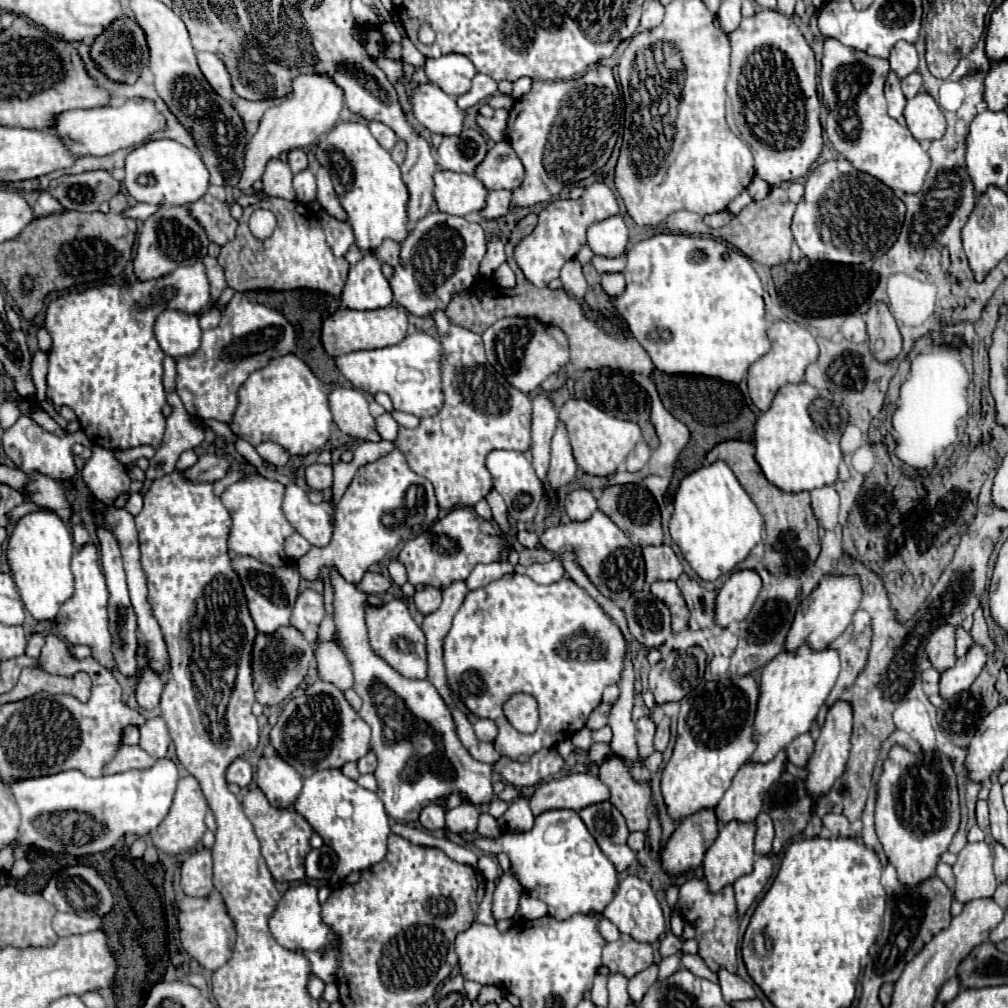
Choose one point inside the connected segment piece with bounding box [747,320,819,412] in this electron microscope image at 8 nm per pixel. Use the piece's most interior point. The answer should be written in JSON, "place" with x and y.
{"place":[793,348]}

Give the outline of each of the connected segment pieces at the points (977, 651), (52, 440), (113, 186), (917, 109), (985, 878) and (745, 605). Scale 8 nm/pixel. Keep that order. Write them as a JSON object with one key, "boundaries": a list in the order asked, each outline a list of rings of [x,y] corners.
{"boundaries":[[[[973,644],[971,650],[963,658],[959,658],[953,668],[941,674],[941,680],[939,680],[941,698],[947,700],[967,690],[973,684],[973,680],[979,676],[985,662],[987,662],[987,652],[979,644]]],[[[21,416],[11,428],[5,430],[3,450],[13,460],[13,464],[17,468],[21,468],[23,472],[39,472],[39,474],[45,474],[45,476],[55,478],[55,480],[73,482],[73,478],[77,474],[77,468],[75,468],[75,462],[73,462],[71,446],[79,441],[88,441],[90,447],[93,445],[81,429],[75,433],[67,433],[65,438],[61,438],[61,436],[55,436],[55,434],[47,432],[45,428],[41,428],[33,418]]],[[[109,172],[65,174],[51,180],[49,192],[67,210],[97,212],[103,202],[109,202],[121,192],[121,182]]],[[[921,90],[905,106],[905,120],[911,134],[921,140],[939,140],[945,134],[945,116],[937,102]]],[[[985,842],[967,844],[953,864],[955,888],[953,896],[961,904],[973,898],[993,896],[997,888],[997,880],[993,876],[993,854]]],[[[755,570],[735,572],[717,592],[715,624],[727,628],[733,622],[741,622],[751,612],[759,590],[761,578]]]]}

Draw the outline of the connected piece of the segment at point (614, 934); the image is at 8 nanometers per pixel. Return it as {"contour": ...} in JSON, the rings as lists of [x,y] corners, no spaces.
{"contour":[[[607,918],[599,920],[599,934],[607,940],[607,942],[613,942],[613,940],[619,940],[621,932],[615,928],[615,924],[611,924]]]}

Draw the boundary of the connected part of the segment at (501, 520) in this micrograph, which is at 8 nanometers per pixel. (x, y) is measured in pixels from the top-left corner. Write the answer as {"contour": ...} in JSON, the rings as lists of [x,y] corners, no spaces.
{"contour":[[[491,490],[491,492],[487,494],[487,498],[485,498],[485,500],[487,500],[487,502],[489,502],[489,506],[491,506],[493,520],[501,526],[501,530],[503,530],[503,532],[507,532],[507,530],[509,530],[509,522],[507,522],[507,508],[505,508],[505,502],[503,502],[503,498],[499,496],[499,492]]]}

